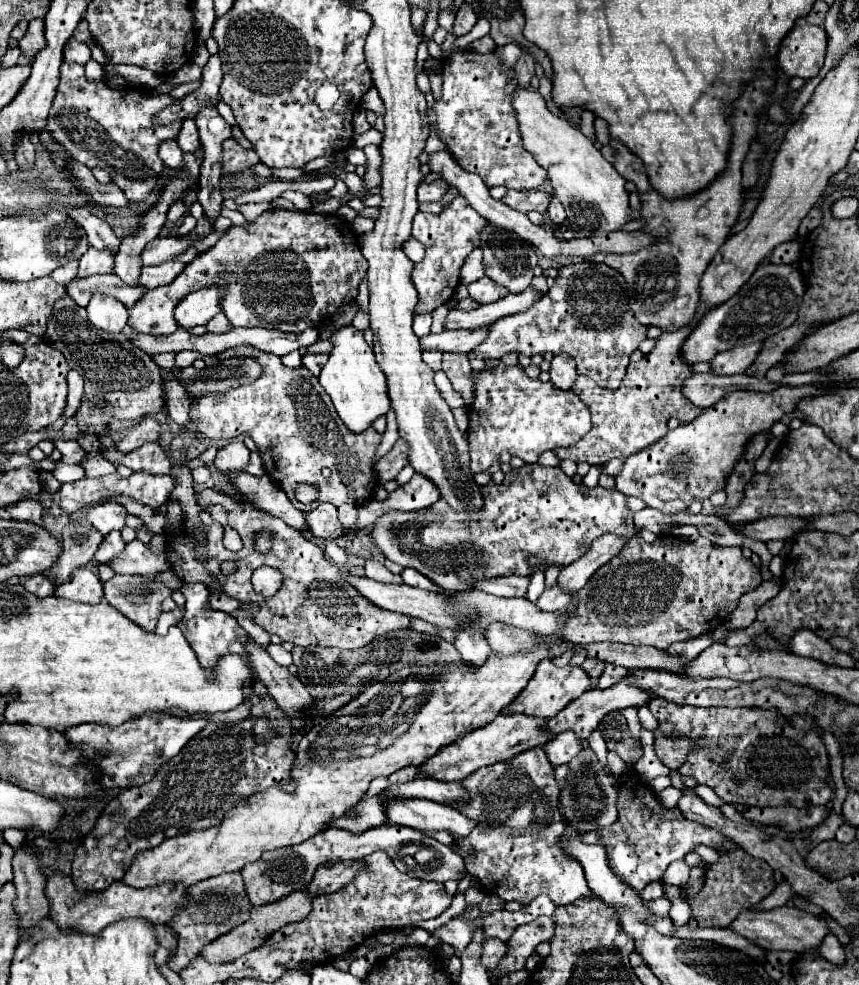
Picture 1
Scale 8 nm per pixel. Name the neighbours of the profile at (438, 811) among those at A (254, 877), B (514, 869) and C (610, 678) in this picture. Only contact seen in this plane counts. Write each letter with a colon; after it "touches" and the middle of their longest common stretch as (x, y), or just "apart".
A: touches (409, 827)
B: touches (469, 817)
C: apart

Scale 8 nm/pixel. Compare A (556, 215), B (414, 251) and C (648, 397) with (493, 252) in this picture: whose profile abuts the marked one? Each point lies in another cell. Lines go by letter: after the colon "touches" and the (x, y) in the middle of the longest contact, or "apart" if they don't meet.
A: apart
B: apart
C: apart

